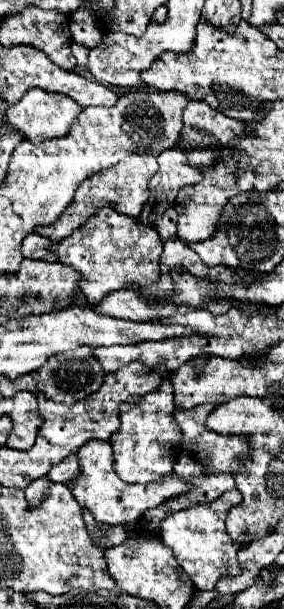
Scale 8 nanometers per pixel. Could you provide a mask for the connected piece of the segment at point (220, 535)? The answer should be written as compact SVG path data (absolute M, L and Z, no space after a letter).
M232 489L232 491L226 491L218 501L212 501L206 505L192 505L190 509L172 513L162 521L162 541L174 551L178 565L198 589L214 589L218 579L226 575L236 577L242 573L238 563L238 551L246 547L248 543L230 539L226 531L226 515L240 501L242 501L240 491Z

